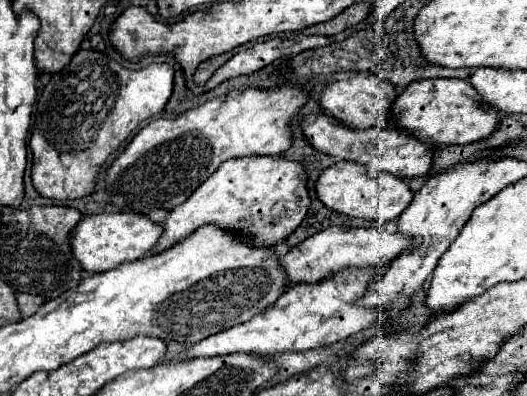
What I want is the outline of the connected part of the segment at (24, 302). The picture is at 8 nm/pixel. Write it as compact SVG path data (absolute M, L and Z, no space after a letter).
M18 294L16 300L18 300L18 308L20 308L22 318L32 316L32 312L36 312L36 308L44 302L42 296L32 296L32 294Z

